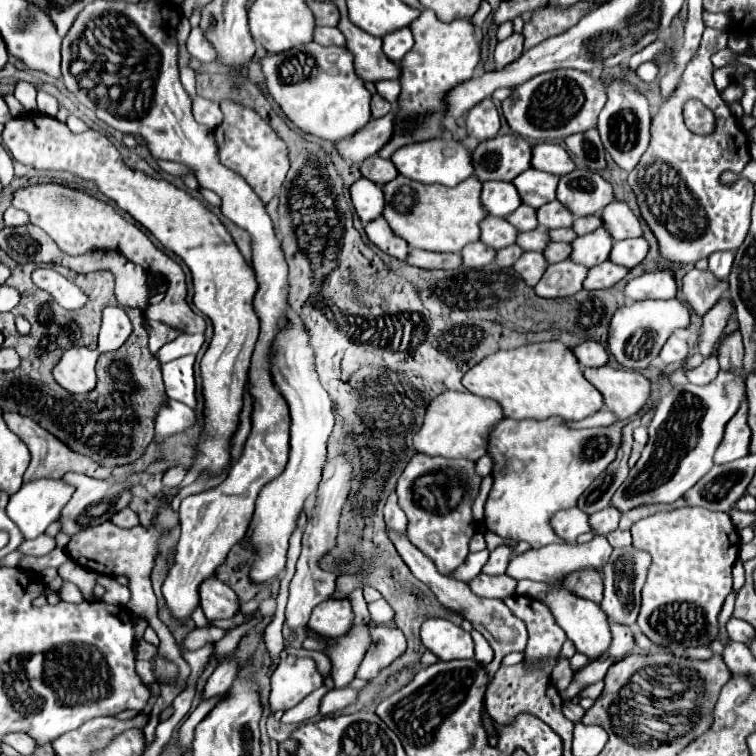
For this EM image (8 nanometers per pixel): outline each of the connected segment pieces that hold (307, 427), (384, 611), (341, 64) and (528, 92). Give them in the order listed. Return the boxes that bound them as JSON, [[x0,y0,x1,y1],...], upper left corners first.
[[247,311,333,583],[369,597,395,623],[261,43,371,141],[503,69,607,141]]

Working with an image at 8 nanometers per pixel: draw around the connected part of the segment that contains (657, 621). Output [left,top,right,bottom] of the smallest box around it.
[631,507,739,647]

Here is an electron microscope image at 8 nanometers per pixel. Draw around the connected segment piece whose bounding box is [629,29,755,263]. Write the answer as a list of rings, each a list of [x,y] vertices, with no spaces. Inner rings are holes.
[[[705,29],[701,47],[695,59],[687,65],[679,87],[673,95],[661,101],[657,113],[651,119],[651,143],[643,153],[637,167],[629,173],[629,185],[633,187],[643,219],[659,241],[661,255],[669,261],[695,263],[715,251],[735,251],[741,247],[751,225],[753,183],[739,179],[733,187],[719,183],[723,171],[741,173],[751,161],[747,131],[739,125],[739,119],[731,113],[727,103],[715,89],[711,55],[727,47],[729,35],[719,29]],[[699,99],[717,117],[717,127],[709,137],[693,135],[681,117],[683,103]]]

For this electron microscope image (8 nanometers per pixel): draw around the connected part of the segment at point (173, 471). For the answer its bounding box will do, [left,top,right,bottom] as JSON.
[163,467,187,487]

